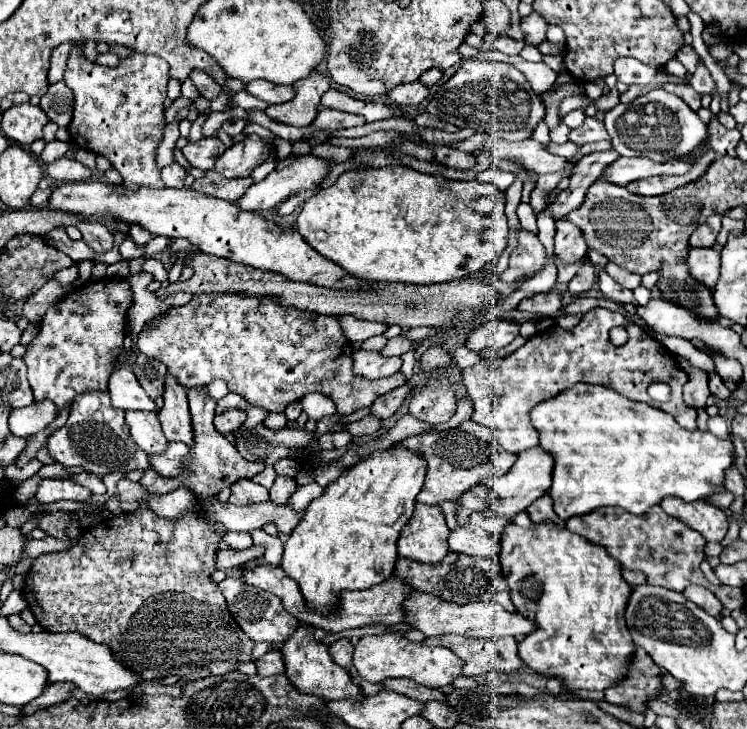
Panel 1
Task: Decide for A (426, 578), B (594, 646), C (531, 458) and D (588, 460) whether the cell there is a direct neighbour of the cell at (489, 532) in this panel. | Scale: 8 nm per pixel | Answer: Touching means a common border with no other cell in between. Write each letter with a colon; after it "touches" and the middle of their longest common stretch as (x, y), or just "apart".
A: touches (475, 556)
B: touches (500, 539)
C: touches (494, 517)
D: apart

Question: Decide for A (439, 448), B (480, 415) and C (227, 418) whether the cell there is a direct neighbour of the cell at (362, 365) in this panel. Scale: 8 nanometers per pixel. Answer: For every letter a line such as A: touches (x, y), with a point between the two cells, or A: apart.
A: apart
B: apart
C: apart

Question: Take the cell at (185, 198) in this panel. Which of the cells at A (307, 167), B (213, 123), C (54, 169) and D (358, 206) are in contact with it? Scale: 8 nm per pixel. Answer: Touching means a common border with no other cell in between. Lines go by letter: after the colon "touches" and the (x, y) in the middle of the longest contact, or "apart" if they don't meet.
A: touches (248, 211)
B: apart
C: touches (77, 180)
D: touches (326, 257)

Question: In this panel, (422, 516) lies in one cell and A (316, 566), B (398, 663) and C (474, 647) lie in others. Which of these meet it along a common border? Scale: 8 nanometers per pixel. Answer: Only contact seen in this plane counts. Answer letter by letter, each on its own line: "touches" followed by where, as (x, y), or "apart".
A: touches (402, 529)
B: apart
C: apart

